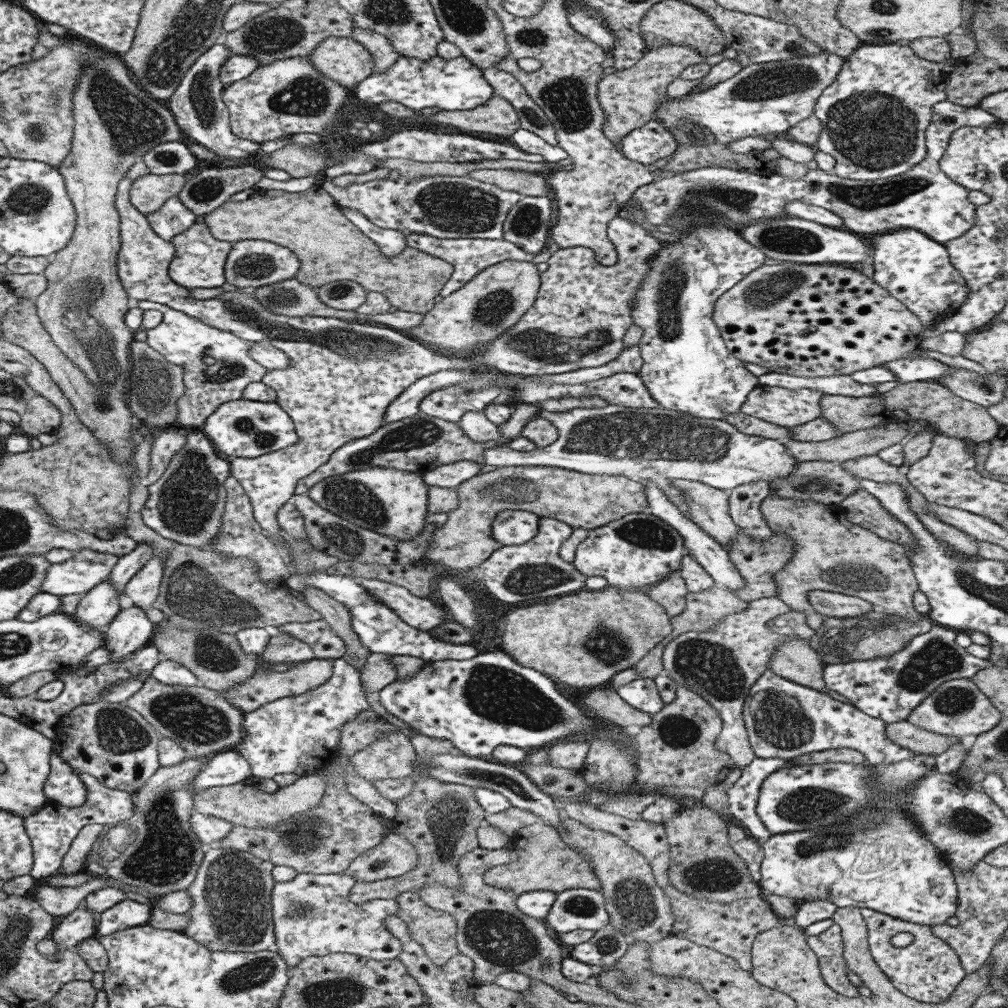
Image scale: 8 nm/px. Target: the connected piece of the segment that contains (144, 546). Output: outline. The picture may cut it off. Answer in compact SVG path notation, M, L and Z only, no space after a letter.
M137 543L137 547L121 556L112 569L110 580L119 592L119 612L126 610L124 606L121 607L120 598L125 592L127 582L153 557L154 549L150 543Z

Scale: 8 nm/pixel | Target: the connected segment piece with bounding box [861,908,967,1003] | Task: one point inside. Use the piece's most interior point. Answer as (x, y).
(928, 970)

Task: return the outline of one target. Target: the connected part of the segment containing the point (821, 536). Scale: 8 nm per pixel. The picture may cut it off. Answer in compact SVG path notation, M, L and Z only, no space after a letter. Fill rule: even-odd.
M769 494L760 503L759 509L772 532L787 534L792 539L791 559L776 572L773 579L777 586L777 597L792 611L807 616L805 622L809 630L814 632L825 619L808 602L806 594L813 590L861 597L873 604L876 610L883 610L888 616L900 616L905 621L924 618L913 608L913 594L919 590L919 584L907 547L884 540L867 528L852 524L839 505Z

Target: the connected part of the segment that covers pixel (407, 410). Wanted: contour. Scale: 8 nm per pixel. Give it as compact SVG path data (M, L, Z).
M444 370L438 373L420 378L420 380L406 388L394 402L392 402L386 411L383 422L390 423L404 418L410 418L418 412L420 402L442 388L450 385L462 385L466 382L476 382L478 379L477 371Z

